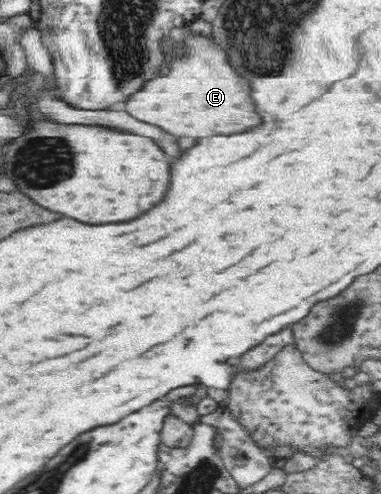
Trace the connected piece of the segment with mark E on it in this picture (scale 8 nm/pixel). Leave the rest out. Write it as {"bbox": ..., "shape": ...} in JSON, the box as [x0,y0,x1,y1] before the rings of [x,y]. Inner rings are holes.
{"bbox":[125,33,261,139],"shape":[[[191,33],[187,44],[193,49],[193,65],[189,65],[183,75],[165,75],[145,83],[141,91],[127,99],[125,111],[139,121],[157,125],[177,137],[201,139],[211,135],[233,135],[261,125],[261,117],[251,101],[251,85],[229,65],[227,53],[209,36],[204,37],[199,33]],[[199,51],[203,53],[203,59]]]}

